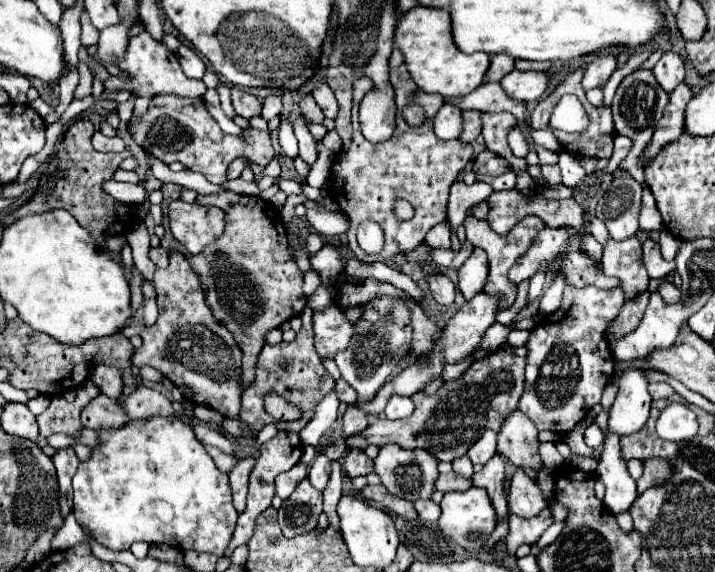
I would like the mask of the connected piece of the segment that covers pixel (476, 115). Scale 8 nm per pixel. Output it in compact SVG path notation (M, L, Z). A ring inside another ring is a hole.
M467 109L467 111L463 113L463 119L465 119L465 129L463 129L463 133L461 133L459 139L471 143L471 141L475 141L475 139L479 137L479 133L481 133L481 113L479 113L479 111L473 111L473 109Z

